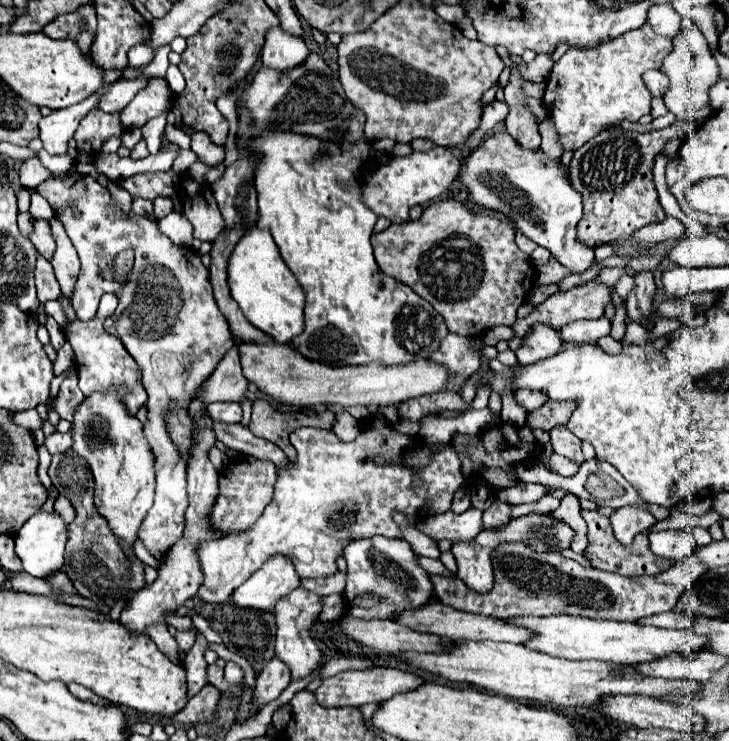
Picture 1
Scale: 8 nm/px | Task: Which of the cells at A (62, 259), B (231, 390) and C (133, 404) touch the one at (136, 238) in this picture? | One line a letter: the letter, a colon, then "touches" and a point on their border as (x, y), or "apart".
A: touches (76, 252)
B: touches (215, 368)
C: touches (107, 316)

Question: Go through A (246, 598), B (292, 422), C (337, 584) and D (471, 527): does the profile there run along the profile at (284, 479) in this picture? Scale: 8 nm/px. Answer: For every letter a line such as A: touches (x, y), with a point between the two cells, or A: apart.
A: touches (263, 564)
B: touches (302, 427)
C: touches (319, 577)
D: touches (442, 511)

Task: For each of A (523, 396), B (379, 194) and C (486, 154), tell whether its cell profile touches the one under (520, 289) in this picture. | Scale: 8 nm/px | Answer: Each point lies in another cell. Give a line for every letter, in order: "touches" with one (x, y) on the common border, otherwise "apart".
A: apart
B: touches (400, 221)
C: touches (509, 222)

